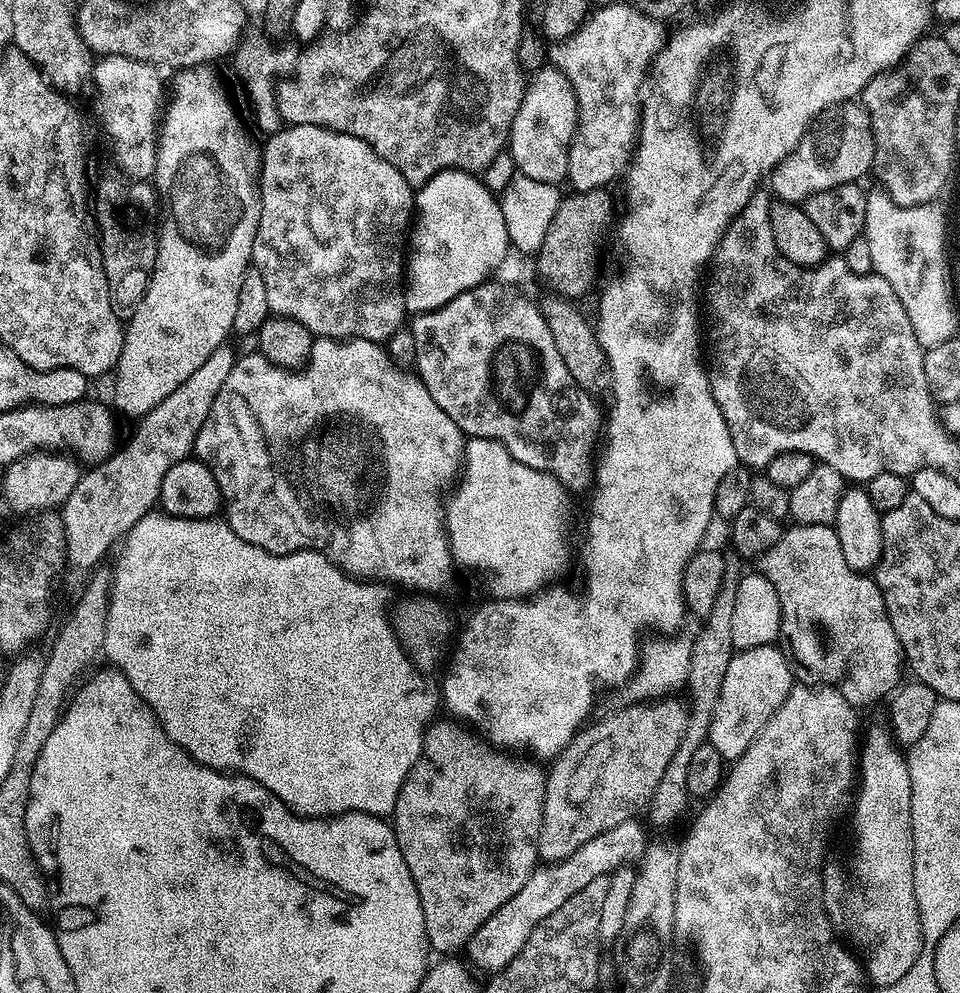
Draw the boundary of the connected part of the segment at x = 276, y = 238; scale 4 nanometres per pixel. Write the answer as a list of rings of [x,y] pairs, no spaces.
[[[293,124],[265,140],[258,177],[260,221],[251,267],[266,286],[271,315],[300,322],[316,338],[386,342],[406,324],[406,241],[414,220],[413,189],[369,144],[345,132]]]

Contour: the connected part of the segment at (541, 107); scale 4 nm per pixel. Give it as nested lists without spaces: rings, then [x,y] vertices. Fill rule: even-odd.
[[[543,65],[532,79],[511,126],[508,154],[511,154],[516,164],[515,169],[519,173],[533,178],[536,182],[556,186],[568,177],[569,148],[579,124],[577,96],[569,80],[555,65]]]

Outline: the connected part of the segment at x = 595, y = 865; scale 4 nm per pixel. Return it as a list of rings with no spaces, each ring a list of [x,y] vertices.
[[[636,818],[627,820],[598,834],[598,838],[590,838],[586,846],[578,846],[578,850],[574,850],[574,854],[565,860],[544,862],[537,866],[530,878],[526,878],[526,886],[522,886],[522,890],[518,890],[506,906],[494,910],[494,914],[490,914],[490,918],[486,918],[483,926],[473,934],[472,941],[466,946],[466,952],[472,955],[471,963],[485,968],[488,974],[499,972],[516,957],[522,946],[526,946],[526,938],[530,938],[530,934],[534,934],[538,925],[550,918],[562,902],[570,902],[570,898],[574,898],[574,894],[578,894],[578,890],[585,888],[589,882],[594,882],[594,878],[608,876],[627,862],[643,856],[646,839],[638,821]]]

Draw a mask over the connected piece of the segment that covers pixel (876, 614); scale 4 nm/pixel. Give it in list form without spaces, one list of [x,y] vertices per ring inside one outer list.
[[[796,524],[792,526],[789,532],[787,529],[787,531],[780,535],[778,542],[774,542],[774,546],[770,546],[770,550],[766,550],[764,556],[759,557],[758,568],[763,576],[774,586],[774,590],[778,590],[778,602],[782,610],[782,618],[780,619],[782,651],[788,657],[788,664],[792,667],[793,677],[799,683],[809,686],[835,686],[842,694],[842,698],[846,698],[846,702],[850,702],[854,706],[872,704],[875,700],[882,699],[881,701],[883,701],[885,698],[891,697],[902,680],[902,677],[900,677],[900,667],[903,669],[906,664],[904,652],[901,650],[900,643],[898,642],[898,634],[894,634],[894,626],[890,626],[890,618],[884,605],[882,590],[877,586],[875,579],[871,575],[856,572],[846,563],[846,558],[842,555],[840,539],[833,525]]]

